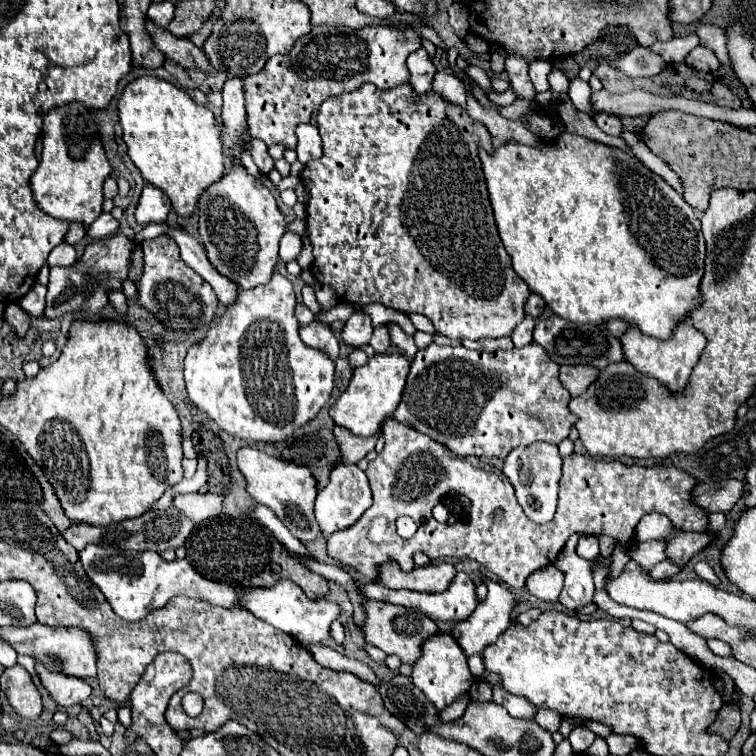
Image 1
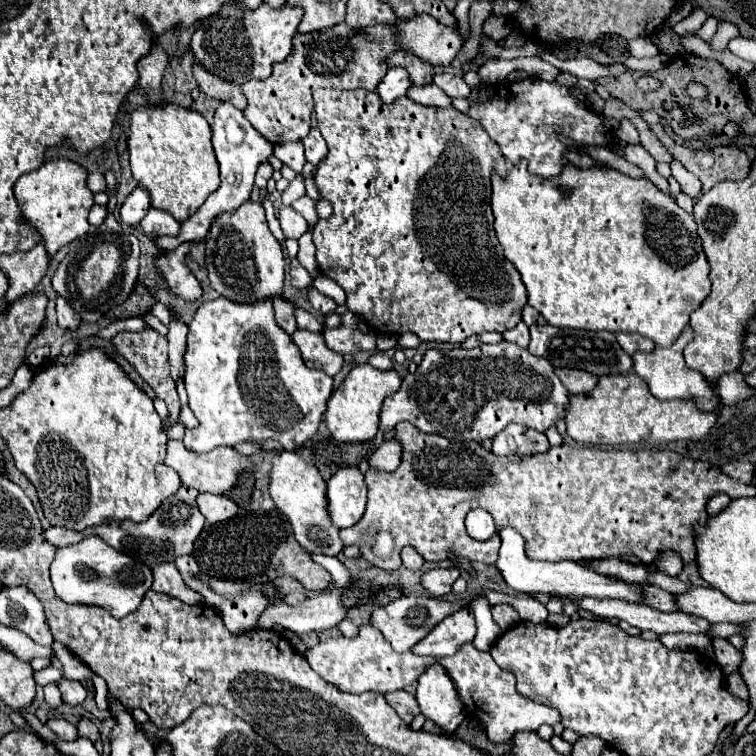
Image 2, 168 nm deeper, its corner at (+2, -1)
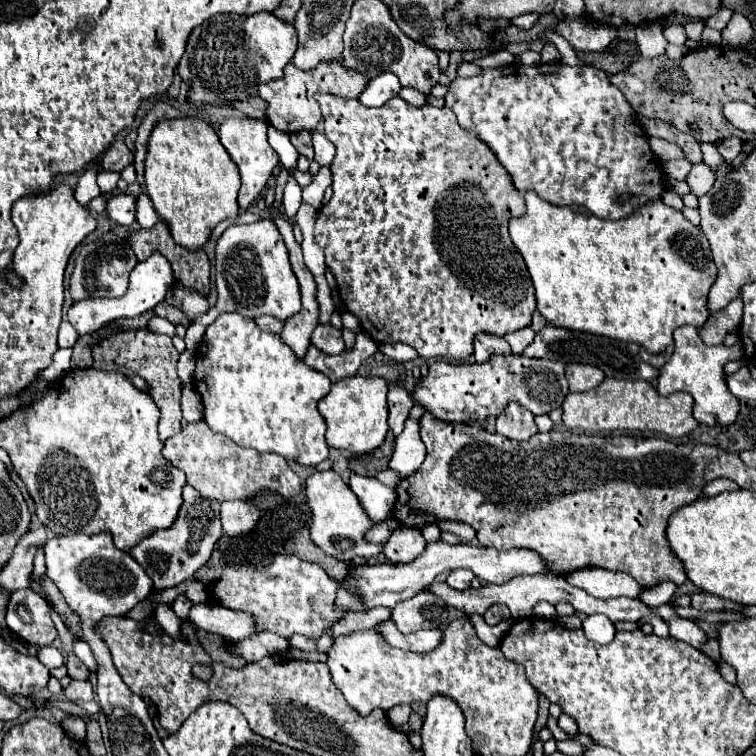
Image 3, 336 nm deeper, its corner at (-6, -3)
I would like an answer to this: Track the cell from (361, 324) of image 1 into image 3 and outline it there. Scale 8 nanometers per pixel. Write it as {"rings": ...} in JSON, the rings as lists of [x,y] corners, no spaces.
{"rings":[[[328,323],[316,327],[316,331],[312,333],[312,345],[318,347],[320,351],[328,353],[328,355],[338,355],[338,353],[346,351],[340,329],[336,329],[336,327],[328,325]]]}

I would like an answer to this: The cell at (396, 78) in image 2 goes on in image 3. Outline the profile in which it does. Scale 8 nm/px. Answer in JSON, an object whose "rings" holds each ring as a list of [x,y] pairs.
{"rings":[[[384,73],[384,75],[374,77],[368,83],[368,87],[358,97],[358,101],[364,103],[366,107],[380,107],[386,101],[390,101],[390,97],[398,95],[400,89],[402,89],[402,85],[398,83],[398,77],[396,75],[390,75],[390,73]]]}

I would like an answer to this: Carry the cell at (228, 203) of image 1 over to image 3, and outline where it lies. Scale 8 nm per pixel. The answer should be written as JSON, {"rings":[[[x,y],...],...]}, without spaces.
{"rings":[[[260,219],[248,225],[232,225],[216,243],[216,289],[218,303],[212,307],[214,315],[220,311],[240,313],[244,317],[274,315],[288,319],[300,311],[300,287],[290,267],[290,257],[278,227],[272,219]]]}

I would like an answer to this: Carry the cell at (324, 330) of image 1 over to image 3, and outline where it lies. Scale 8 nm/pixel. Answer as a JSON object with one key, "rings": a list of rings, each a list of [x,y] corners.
{"rings":[[[358,331],[358,343],[350,351],[344,351],[340,355],[326,355],[324,351],[308,347],[304,363],[310,369],[316,369],[316,371],[328,375],[330,381],[334,383],[340,377],[354,375],[358,371],[358,367],[362,365],[362,361],[368,359],[370,355],[374,355],[376,349],[378,349],[378,345],[370,339],[370,335],[366,335],[364,331]]]}

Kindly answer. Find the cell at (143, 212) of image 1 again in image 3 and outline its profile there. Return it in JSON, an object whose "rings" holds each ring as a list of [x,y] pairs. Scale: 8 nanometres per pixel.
{"rings":[[[126,193],[112,195],[108,199],[108,217],[120,225],[130,227],[136,223],[136,205],[138,199],[134,195],[126,195]]]}

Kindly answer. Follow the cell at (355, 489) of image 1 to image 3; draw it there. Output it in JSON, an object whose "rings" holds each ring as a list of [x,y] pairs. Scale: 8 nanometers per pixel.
{"rings":[[[350,475],[348,485],[352,493],[358,497],[362,509],[366,511],[372,523],[384,521],[390,515],[396,499],[394,489],[382,485],[374,477],[362,477],[362,475]]]}

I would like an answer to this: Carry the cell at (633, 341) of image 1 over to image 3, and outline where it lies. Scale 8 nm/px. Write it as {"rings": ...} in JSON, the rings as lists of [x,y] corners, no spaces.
{"rings":[[[680,327],[676,329],[676,347],[672,357],[660,367],[658,379],[656,379],[656,389],[660,395],[670,395],[676,391],[686,391],[694,397],[694,419],[704,425],[730,425],[738,417],[740,403],[738,399],[730,393],[726,379],[724,379],[724,365],[728,361],[736,361],[744,355],[742,345],[718,347],[704,345],[698,329],[694,327]]]}

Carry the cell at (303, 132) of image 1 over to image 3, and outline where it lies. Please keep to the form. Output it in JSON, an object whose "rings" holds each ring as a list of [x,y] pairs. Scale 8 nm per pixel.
{"rings":[[[314,131],[312,143],[314,143],[314,161],[318,165],[330,165],[332,159],[336,157],[336,147],[328,141],[328,137],[324,133]]]}

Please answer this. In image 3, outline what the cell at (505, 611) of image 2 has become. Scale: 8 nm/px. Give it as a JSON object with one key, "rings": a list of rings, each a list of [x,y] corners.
{"rings":[[[492,605],[492,607],[484,613],[484,619],[486,619],[488,625],[496,625],[496,623],[500,623],[500,621],[510,621],[512,615],[510,615],[508,607],[504,607],[504,605]]]}

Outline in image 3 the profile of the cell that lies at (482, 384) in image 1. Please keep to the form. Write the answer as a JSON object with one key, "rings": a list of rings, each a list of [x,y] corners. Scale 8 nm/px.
{"rings":[[[494,355],[488,361],[450,365],[436,361],[410,393],[412,403],[446,423],[482,423],[498,417],[510,401],[520,403],[534,415],[548,415],[558,409],[570,393],[564,377],[564,363],[550,359],[530,359],[524,355]]]}

